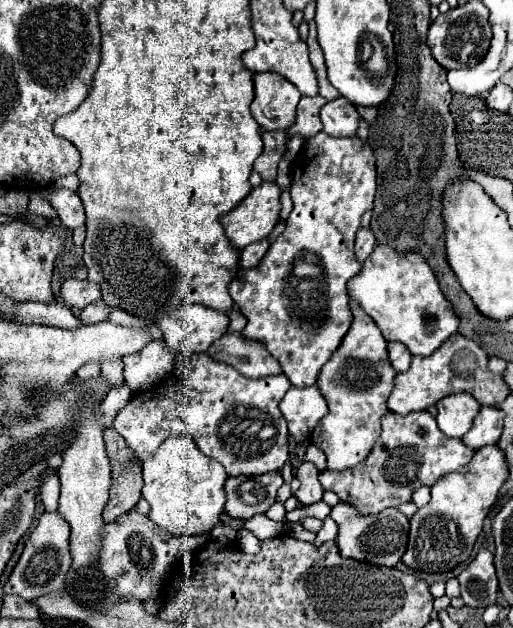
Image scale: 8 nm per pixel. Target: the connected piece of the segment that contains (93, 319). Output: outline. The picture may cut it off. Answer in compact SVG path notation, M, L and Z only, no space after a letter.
M98 300L94 304L88 304L82 310L80 320L82 320L82 324L98 324L102 320L108 320L108 306L102 300Z

